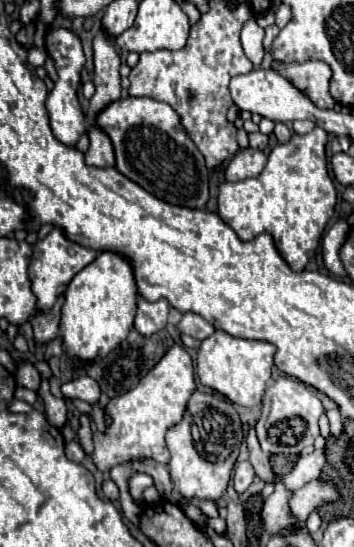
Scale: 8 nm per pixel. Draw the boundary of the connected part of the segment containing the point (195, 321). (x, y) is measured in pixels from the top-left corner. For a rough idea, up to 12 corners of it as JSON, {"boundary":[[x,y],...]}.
{"boundary":[[184,313],[178,329],[198,341],[214,333],[214,325],[196,313]]}

